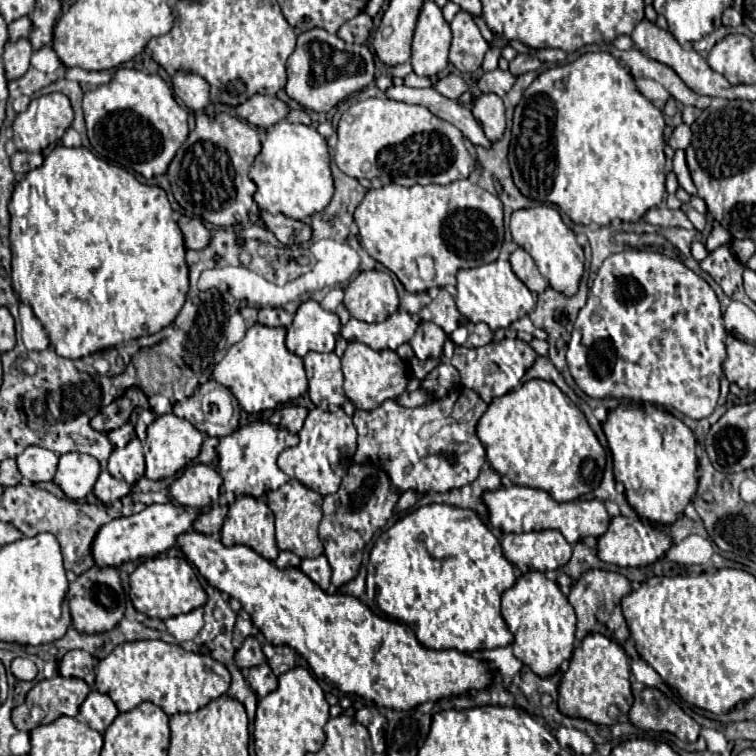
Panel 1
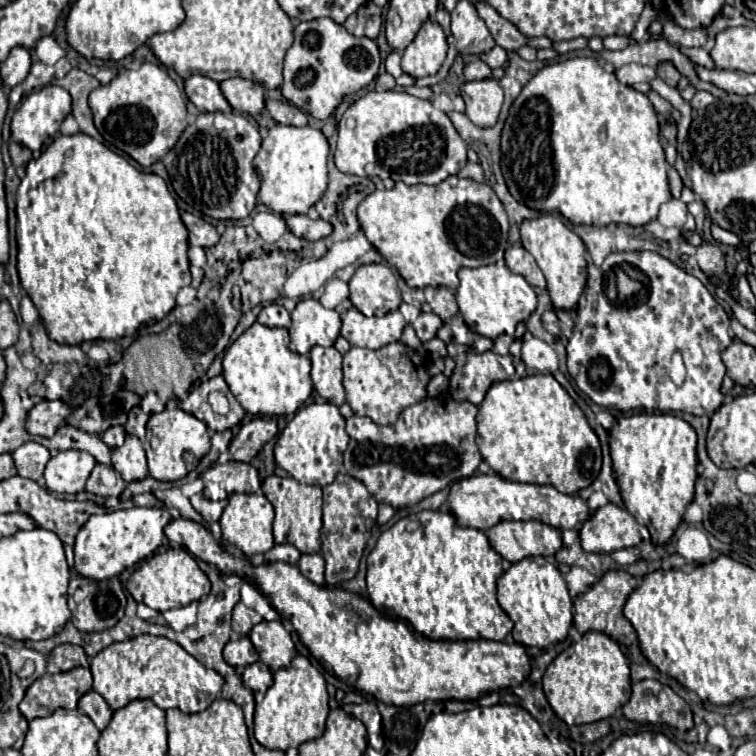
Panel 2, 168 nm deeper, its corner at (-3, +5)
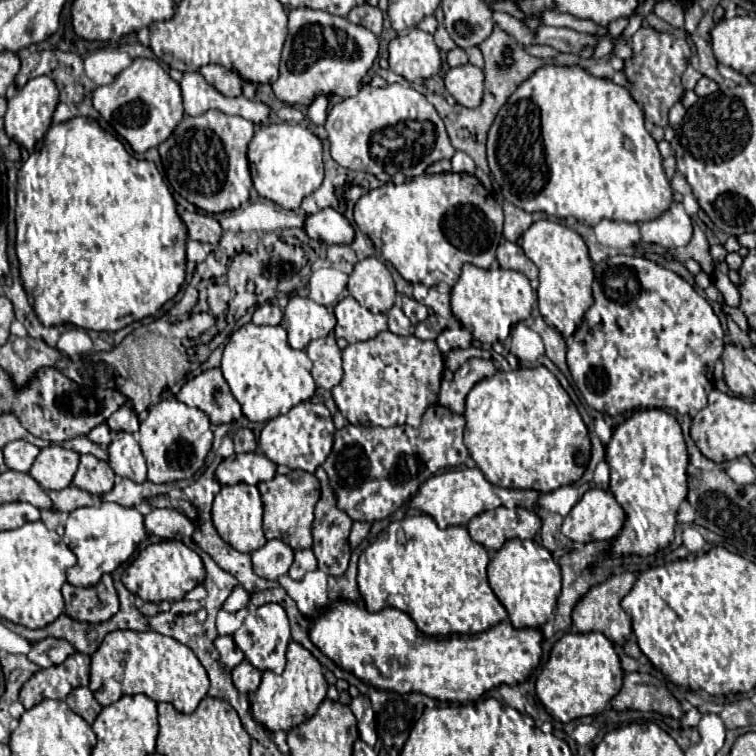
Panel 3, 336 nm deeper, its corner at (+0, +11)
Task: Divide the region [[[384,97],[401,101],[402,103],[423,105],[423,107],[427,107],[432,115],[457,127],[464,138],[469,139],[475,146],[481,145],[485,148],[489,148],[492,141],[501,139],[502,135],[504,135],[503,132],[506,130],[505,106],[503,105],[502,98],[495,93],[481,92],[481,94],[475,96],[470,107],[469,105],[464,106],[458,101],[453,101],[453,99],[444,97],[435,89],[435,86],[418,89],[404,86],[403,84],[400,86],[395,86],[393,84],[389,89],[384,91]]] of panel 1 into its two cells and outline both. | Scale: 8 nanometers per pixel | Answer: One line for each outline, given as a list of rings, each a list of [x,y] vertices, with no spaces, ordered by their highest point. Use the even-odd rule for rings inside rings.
[[[394,84],[384,91],[384,97],[401,101],[402,103],[423,105],[427,107],[432,115],[439,117],[457,127],[464,138],[469,139],[473,145],[481,145],[489,148],[492,141],[486,139],[481,125],[473,117],[470,107],[462,105],[458,101],[453,101],[444,97],[435,89],[435,86],[427,88],[411,88],[401,84]]]
[[[482,93],[475,96],[470,105],[470,111],[481,125],[486,139],[489,141],[498,141],[502,138],[506,130],[506,115],[503,100],[495,93]]]

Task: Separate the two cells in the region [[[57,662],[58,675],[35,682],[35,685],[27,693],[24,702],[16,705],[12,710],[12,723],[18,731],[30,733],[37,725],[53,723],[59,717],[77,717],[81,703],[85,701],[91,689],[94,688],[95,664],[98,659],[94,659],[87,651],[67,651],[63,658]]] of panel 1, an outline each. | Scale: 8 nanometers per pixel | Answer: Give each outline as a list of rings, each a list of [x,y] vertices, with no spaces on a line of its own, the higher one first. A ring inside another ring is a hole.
[[[67,651],[63,658],[57,662],[58,675],[84,679],[85,683],[89,684],[89,687],[94,688],[95,664],[98,662],[98,659],[94,659],[87,651]]]
[[[54,675],[49,679],[45,678],[42,681],[35,682],[35,685],[27,693],[24,702],[16,705],[12,710],[12,723],[18,731],[30,733],[37,725],[53,723],[59,717],[77,717],[79,707],[85,701],[91,689],[84,679],[63,677],[61,675]]]

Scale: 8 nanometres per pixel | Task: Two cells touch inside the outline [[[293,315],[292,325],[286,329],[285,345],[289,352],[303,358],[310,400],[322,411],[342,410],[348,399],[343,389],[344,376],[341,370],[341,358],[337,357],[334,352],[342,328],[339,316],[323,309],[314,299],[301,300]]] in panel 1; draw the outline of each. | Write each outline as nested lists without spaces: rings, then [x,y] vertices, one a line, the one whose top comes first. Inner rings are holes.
[[[306,299],[301,300],[293,315],[292,325],[286,329],[289,352],[301,358],[309,352],[334,352],[342,328],[336,313],[326,311],[314,299]]]
[[[309,352],[302,357],[308,380],[308,396],[322,411],[342,410],[348,400],[344,393],[341,358],[332,353]]]

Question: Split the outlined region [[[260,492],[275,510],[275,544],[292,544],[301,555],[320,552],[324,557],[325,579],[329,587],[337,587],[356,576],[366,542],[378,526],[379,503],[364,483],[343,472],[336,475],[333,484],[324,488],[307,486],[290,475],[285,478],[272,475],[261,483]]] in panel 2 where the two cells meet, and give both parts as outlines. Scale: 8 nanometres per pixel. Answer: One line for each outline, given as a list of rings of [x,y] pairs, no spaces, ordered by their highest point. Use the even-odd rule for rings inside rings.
[[[343,472],[336,475],[334,483],[322,488],[323,525],[321,531],[321,555],[325,561],[325,579],[329,587],[352,580],[358,572],[366,542],[373,529],[378,526],[378,505],[376,498],[368,492],[366,485],[357,478]]]
[[[272,475],[261,483],[260,492],[266,496],[275,510],[273,522],[275,544],[292,544],[300,551],[301,555],[319,553],[323,525],[322,488],[297,482],[290,475],[285,478]]]

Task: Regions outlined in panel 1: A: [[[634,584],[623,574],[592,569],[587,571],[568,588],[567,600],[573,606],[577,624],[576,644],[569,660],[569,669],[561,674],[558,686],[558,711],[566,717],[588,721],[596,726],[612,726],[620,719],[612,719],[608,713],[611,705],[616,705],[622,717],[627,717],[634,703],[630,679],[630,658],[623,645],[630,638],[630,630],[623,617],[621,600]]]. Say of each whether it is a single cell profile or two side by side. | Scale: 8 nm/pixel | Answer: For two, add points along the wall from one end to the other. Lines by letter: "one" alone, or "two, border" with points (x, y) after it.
A: two, border (577, 643), (589, 632), (600, 632), (622, 646)

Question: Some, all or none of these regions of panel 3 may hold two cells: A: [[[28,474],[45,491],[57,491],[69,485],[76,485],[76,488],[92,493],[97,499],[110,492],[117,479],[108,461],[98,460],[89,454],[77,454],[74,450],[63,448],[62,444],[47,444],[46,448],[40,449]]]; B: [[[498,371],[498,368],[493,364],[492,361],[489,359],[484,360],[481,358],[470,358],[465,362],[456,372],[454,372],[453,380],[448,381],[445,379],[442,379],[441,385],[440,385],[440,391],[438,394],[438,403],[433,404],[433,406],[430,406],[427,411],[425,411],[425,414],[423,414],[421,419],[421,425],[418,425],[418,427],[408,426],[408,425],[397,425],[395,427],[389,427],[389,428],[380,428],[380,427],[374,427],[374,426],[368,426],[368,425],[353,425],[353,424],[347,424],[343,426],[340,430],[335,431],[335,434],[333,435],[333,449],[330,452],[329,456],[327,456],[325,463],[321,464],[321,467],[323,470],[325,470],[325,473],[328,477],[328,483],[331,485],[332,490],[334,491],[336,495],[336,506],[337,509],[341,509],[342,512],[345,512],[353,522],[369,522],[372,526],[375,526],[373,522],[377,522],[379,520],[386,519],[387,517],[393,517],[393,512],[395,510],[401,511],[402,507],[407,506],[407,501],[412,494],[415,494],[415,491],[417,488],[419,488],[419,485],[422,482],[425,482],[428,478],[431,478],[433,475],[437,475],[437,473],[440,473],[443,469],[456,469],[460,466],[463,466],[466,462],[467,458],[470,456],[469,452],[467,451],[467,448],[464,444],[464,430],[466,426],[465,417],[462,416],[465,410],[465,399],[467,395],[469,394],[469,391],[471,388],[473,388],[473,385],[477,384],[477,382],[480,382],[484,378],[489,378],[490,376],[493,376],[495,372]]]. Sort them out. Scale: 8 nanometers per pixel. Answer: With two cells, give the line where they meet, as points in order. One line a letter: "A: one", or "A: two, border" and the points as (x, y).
A: two, border (80, 455), (76, 470), (70, 481), (71, 484)
B: two, border (437, 403), (449, 409), (461, 415)

